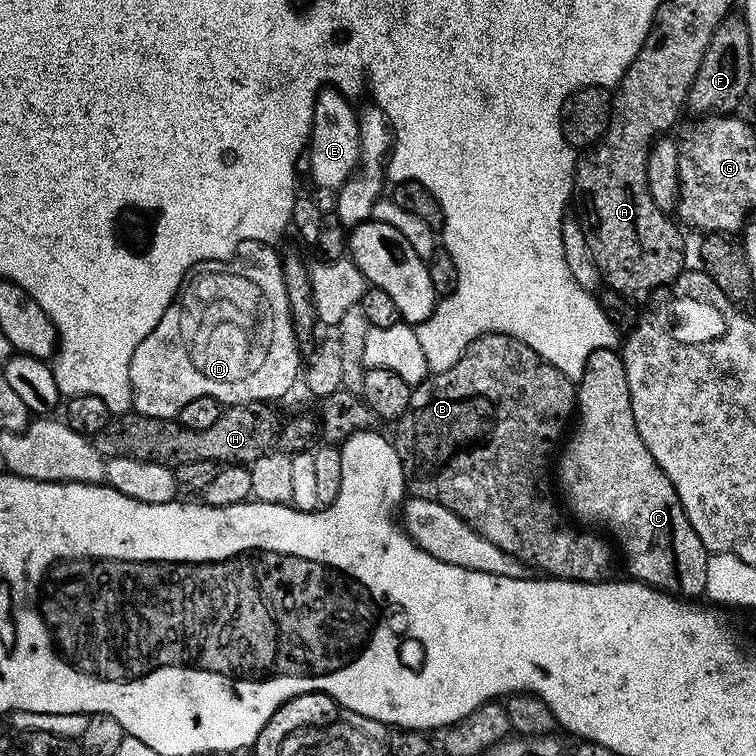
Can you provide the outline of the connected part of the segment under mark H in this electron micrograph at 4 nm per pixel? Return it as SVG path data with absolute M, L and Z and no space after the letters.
M252 400L248 404L233 404L225 407L221 411L218 422L214 422L214 426L209 426L207 430L190 430L186 426L182 426L179 419L176 418L170 420L150 418L135 410L129 410L117 415L105 428L98 430L98 434L91 437L91 441L98 450L98 454L102 454L108 460L130 458L142 462L154 462L173 470L186 462L210 462L211 460L215 460L220 466L229 464L250 466L258 458L262 458L277 447L282 427L282 416L279 416L272 408L275 407L263 400Z

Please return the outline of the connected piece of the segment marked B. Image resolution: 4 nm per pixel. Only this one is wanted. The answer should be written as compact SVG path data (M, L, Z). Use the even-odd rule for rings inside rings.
M488 332L485 336L480 336L474 342L470 342L470 346L461 359L454 366L450 366L450 370L435 373L431 378L423 380L421 384L415 385L412 389L410 406L406 410L406 414L402 414L395 425L395 428L397 428L396 436L394 435L396 453L402 462L402 470L404 471L405 489L412 496L433 500L442 506L446 506L446 510L454 510L454 514L458 514L458 518L467 522L475 532L482 534L482 538L486 538L486 542L494 542L494 546L498 546L507 556L513 556L529 569L541 568L544 571L541 573L561 580L603 581L609 575L607 572L612 568L612 552L608 549L609 541L595 531L581 530L579 527L576 527L577 529L571 528L564 521L565 513L562 511L558 500L558 505L556 505L556 500L552 497L552 488L554 492L554 457L557 455L558 449L561 447L562 441L574 420L576 389L577 385L569 376L562 374L561 370L556 369L550 362L543 360L530 346L524 345L523 342L516 340L513 336L508 336L504 332Z

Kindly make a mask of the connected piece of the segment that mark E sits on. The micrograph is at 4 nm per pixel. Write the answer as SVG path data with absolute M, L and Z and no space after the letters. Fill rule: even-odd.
M322 88L314 102L312 134L308 137L306 164L312 167L312 180L320 188L340 189L360 167L359 118L353 101L336 88Z

